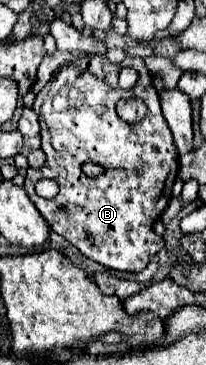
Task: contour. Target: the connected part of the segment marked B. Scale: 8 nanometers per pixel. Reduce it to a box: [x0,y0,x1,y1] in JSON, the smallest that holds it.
[23,57,179,271]

